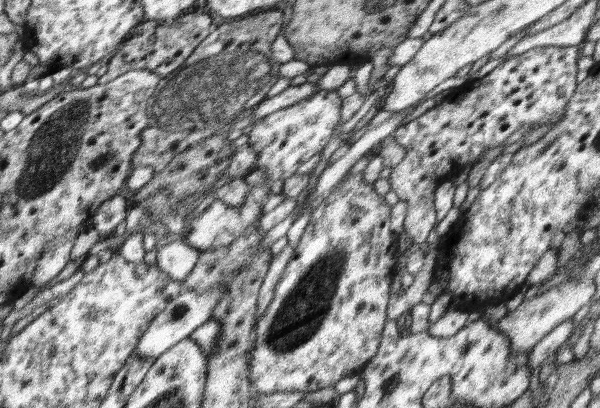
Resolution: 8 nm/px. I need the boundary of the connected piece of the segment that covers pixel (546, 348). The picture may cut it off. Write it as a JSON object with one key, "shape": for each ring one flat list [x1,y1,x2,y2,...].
{"shape":[[572,318,561,322,556,328,553,328,544,338,541,338,530,350,530,357,528,357,528,368,530,372,542,366,542,364,558,352,563,342,567,342,569,336,573,333,575,328]]}

